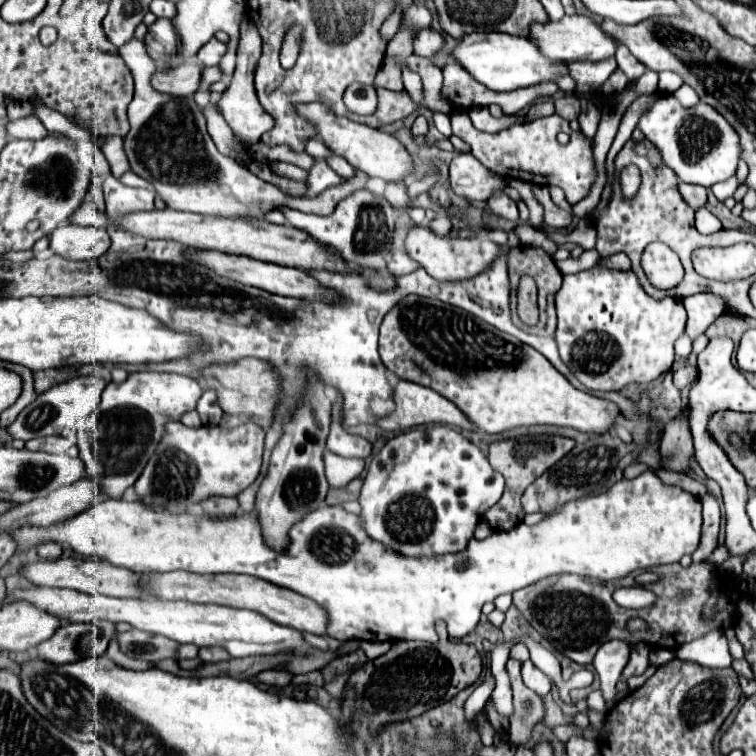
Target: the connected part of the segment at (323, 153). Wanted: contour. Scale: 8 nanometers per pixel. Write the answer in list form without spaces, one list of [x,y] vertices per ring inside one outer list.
[[[316,137],[308,139],[308,143],[306,143],[306,153],[312,155],[312,157],[328,157],[328,155],[330,155],[330,153],[328,153],[328,147],[324,147],[324,143],[320,143],[320,139],[316,139]]]

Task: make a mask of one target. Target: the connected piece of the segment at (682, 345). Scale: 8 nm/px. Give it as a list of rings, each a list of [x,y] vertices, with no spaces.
[[[684,333],[675,343],[675,354],[679,356],[688,356],[692,351],[692,340]]]

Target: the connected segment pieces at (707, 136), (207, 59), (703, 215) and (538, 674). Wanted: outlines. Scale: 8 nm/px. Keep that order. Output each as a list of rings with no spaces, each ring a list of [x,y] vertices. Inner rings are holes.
[[[658,93],[656,103],[642,115],[638,127],[660,149],[666,165],[672,167],[684,183],[712,187],[736,173],[740,159],[740,141],[736,131],[732,131],[730,123],[724,121],[714,107],[702,101],[696,107],[686,109],[670,93]]]
[[[210,39],[200,51],[198,51],[198,59],[202,65],[210,67],[210,65],[218,65],[220,59],[224,57],[226,53],[226,45],[220,43],[218,39]]]
[[[698,209],[696,211],[696,229],[702,235],[710,235],[722,229],[722,223],[718,221],[718,217],[714,217],[708,209]]]
[[[526,661],[526,663],[522,665],[522,679],[524,679],[524,683],[526,683],[532,691],[536,691],[540,697],[546,697],[546,695],[550,693],[552,683],[550,683],[548,675],[542,673],[532,661]]]

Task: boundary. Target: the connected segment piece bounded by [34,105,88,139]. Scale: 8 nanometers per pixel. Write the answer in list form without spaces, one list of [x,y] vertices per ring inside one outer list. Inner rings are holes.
[[[34,105],[36,107],[36,117],[44,123],[44,127],[50,133],[62,133],[72,139],[88,139],[88,133],[82,129],[76,129],[62,113],[48,109],[46,105]]]

